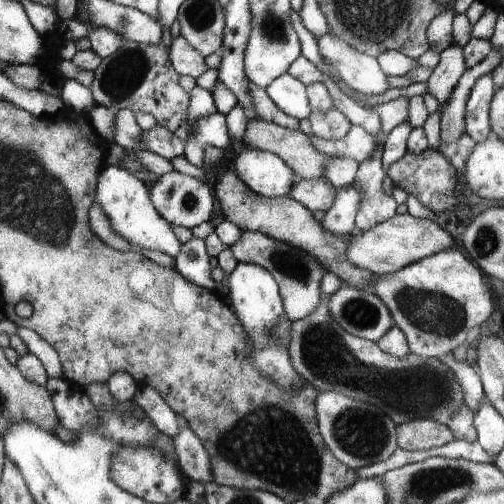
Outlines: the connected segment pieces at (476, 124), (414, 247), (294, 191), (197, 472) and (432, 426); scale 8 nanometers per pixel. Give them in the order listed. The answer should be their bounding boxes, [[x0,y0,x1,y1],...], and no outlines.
[[465,72,496,143],[346,213,455,275],[287,176,338,212],[173,416,215,483],[397,419,455,451]]

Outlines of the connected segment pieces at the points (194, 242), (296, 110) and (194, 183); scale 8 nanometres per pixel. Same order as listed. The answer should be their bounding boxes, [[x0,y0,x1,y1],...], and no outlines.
[[174,236,228,296],[268,72,311,121],[148,170,216,229]]

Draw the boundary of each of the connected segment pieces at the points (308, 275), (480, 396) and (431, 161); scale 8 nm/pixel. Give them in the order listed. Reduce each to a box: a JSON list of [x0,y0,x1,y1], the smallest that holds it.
[[230,231,326,321],[438,354,487,413],[386,149,458,213]]

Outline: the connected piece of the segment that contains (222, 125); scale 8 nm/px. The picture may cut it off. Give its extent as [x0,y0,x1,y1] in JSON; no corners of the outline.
[183,113,230,166]

